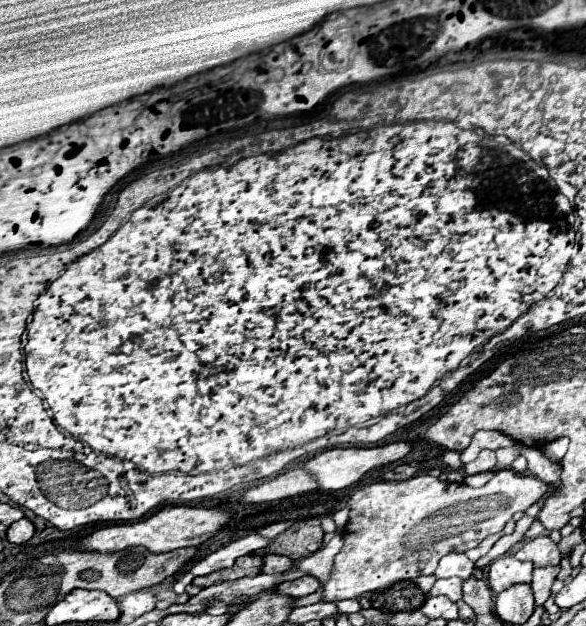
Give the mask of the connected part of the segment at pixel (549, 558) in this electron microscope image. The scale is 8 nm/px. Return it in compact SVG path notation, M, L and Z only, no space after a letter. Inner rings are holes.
M537 536L533 540L525 540L523 546L515 552L517 560L531 560L537 568L543 566L557 566L561 556L559 556L559 546L549 538L549 536Z

